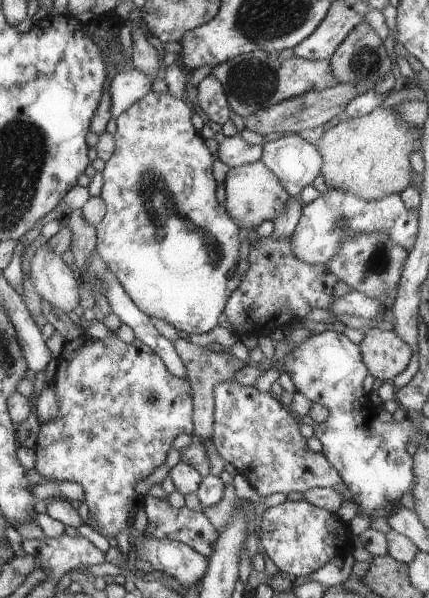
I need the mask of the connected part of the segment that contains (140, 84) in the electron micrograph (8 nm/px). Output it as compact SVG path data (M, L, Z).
M125 70L114 73L109 85L111 98L110 117L118 118L127 111L138 99L151 91L155 78L137 70Z

